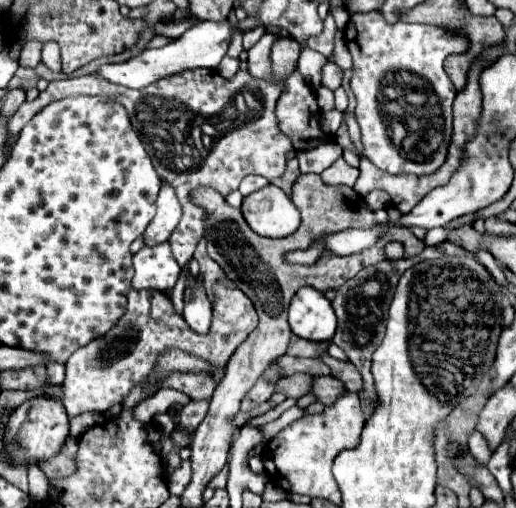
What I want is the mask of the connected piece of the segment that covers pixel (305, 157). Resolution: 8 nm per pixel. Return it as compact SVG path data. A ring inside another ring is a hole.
M336 141L320 143L318 147L310 151L298 151L298 161L300 161L300 171L302 173L322 173L324 169L330 167L338 157L342 155L342 149Z

